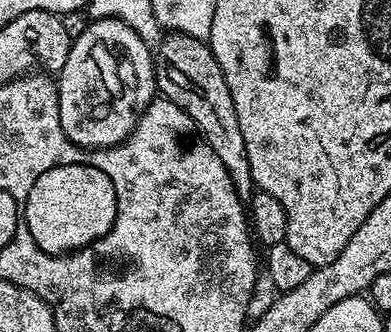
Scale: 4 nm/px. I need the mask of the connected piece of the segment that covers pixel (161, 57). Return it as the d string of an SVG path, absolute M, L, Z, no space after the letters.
M170 32L158 44L154 71L158 92L191 117L205 143L211 145L215 155L227 169L237 196L242 201L247 201L255 190L247 147L244 144L243 133L240 132L239 117L236 116L231 91L208 44L187 34Z

